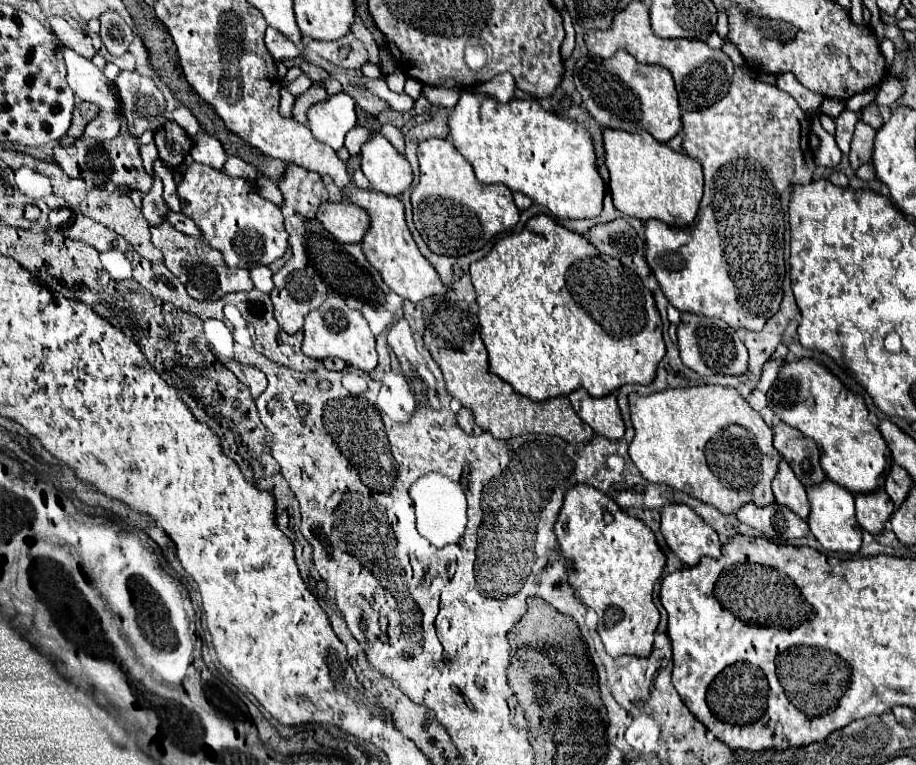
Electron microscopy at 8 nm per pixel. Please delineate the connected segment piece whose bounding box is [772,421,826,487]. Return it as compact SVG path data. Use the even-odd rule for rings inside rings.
M776 423L772 427L774 431L774 447L776 451L788 461L796 477L806 485L816 485L824 481L824 471L820 467L820 453L812 439L804 437L794 427L788 427L786 423Z

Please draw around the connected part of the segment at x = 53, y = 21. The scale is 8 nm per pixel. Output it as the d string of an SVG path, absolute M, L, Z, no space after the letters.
M56 15L48 17L48 27L56 35L56 39L58 39L60 45L70 47L72 51L76 51L76 53L80 53L83 57L92 60L95 55L95 49L91 38L84 31L74 29L62 17L56 17Z

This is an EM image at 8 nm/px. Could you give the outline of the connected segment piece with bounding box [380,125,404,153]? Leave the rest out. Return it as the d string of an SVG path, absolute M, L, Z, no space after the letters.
M382 125L380 133L382 133L400 153L404 153L404 137L402 137L402 131L400 131L398 127L394 127L394 125Z

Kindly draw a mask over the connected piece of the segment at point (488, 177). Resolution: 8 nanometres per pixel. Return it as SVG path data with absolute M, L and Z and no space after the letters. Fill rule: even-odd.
M462 93L448 117L452 145L474 167L482 183L502 183L528 195L560 219L590 219L600 215L604 183L594 167L590 135L566 117L544 111L536 99L500 103L484 93Z

